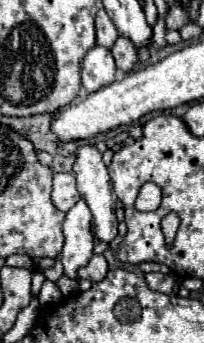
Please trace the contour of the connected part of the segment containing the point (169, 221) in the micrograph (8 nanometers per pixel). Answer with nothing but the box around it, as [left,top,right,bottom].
[161,212,179,248]

